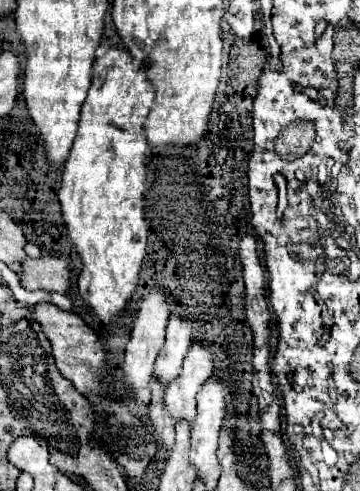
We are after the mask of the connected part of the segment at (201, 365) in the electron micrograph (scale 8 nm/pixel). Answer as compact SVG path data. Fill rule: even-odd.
M196 340L188 348L182 372L166 386L166 410L172 418L194 420L196 414L196 394L202 382L212 374L214 358L202 340Z

